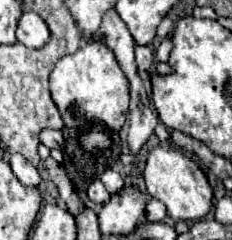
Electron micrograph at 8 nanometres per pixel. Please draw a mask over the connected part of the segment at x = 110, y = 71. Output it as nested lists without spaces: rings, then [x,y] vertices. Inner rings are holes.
[[[100,42],[84,44],[76,54],[64,56],[56,62],[50,74],[50,92],[64,118],[66,128],[84,130],[92,122],[100,122],[110,132],[118,132],[128,118],[130,82],[122,74],[114,52]]]

